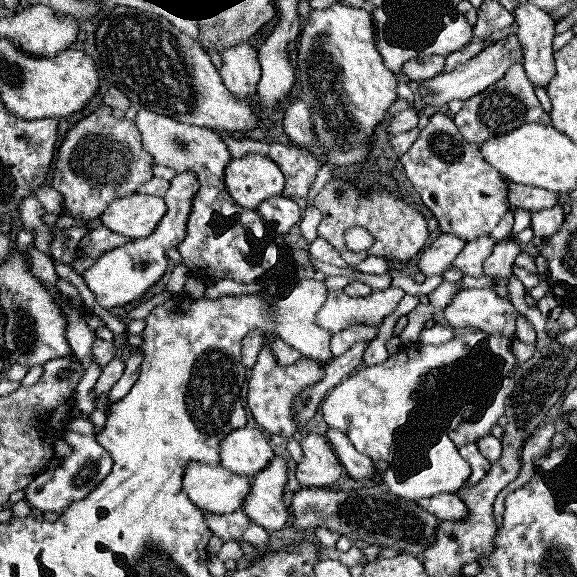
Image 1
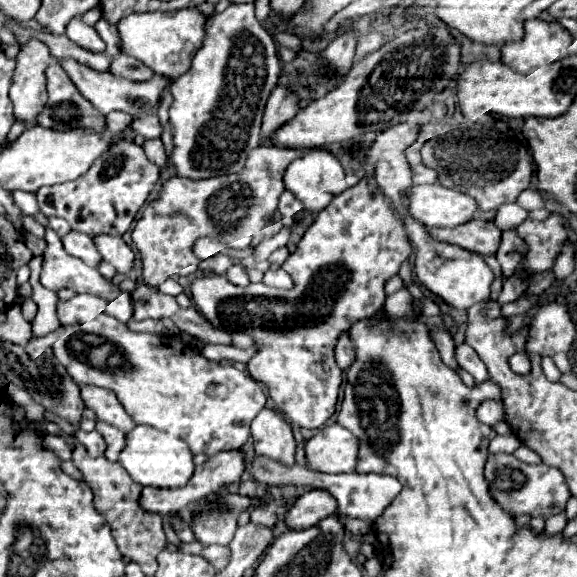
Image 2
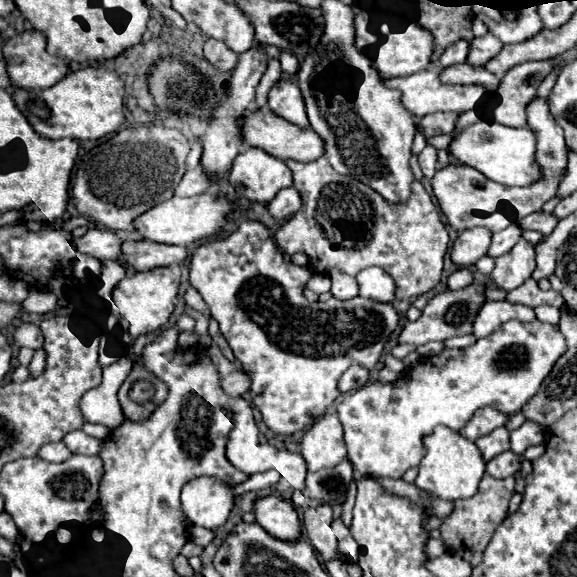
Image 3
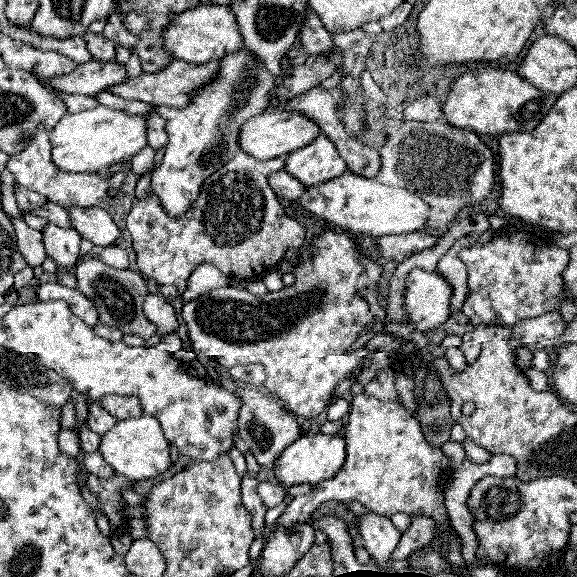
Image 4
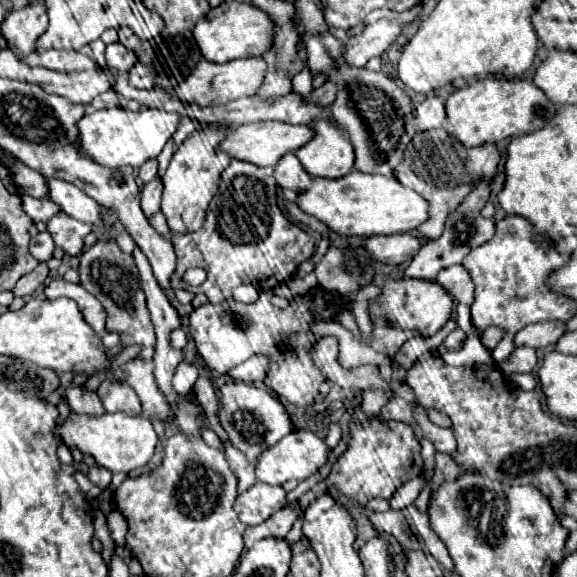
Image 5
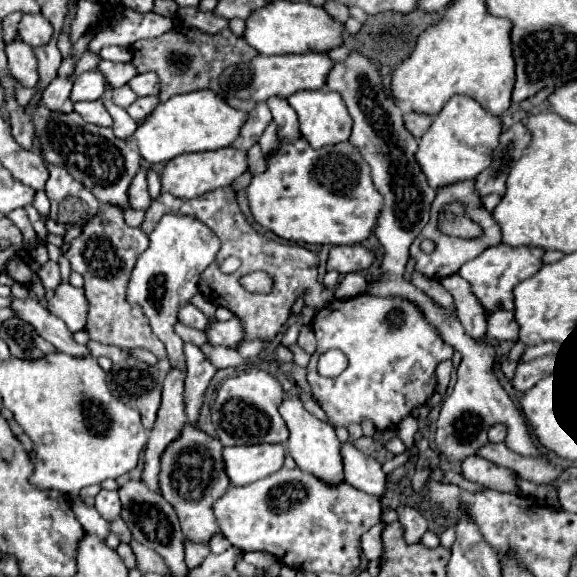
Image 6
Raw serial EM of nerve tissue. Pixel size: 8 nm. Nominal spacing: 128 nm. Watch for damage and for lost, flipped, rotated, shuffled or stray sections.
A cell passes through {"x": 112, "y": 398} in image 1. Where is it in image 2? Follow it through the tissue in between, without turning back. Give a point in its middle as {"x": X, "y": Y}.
{"x": 445, "y": 343}

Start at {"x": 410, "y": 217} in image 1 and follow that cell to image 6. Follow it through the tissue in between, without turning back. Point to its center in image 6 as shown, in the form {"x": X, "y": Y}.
{"x": 295, "y": 270}

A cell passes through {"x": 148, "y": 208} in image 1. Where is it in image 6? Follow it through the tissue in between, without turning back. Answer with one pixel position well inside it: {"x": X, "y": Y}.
{"x": 322, "y": 196}

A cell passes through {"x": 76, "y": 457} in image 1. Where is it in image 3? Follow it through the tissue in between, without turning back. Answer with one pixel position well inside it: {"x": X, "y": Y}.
{"x": 40, "y": 496}

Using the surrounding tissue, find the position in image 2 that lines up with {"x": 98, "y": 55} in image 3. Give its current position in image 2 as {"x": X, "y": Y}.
{"x": 478, "y": 52}

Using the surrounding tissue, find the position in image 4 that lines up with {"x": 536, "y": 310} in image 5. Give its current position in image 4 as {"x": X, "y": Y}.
{"x": 526, "y": 310}

